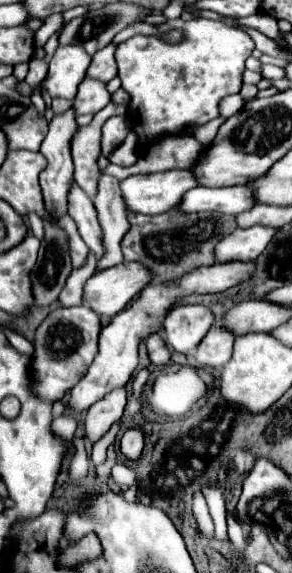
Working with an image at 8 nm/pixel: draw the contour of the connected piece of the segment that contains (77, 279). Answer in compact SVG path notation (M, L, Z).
M89 252L87 262L81 268L75 268L71 272L65 288L61 290L59 300L61 300L63 306L77 306L77 304L83 302L83 286L85 286L85 280L89 276L93 276L95 268L97 268L97 258L93 256L93 252Z

